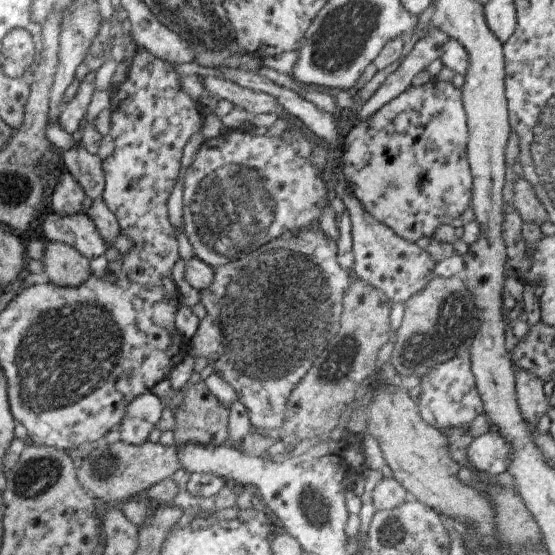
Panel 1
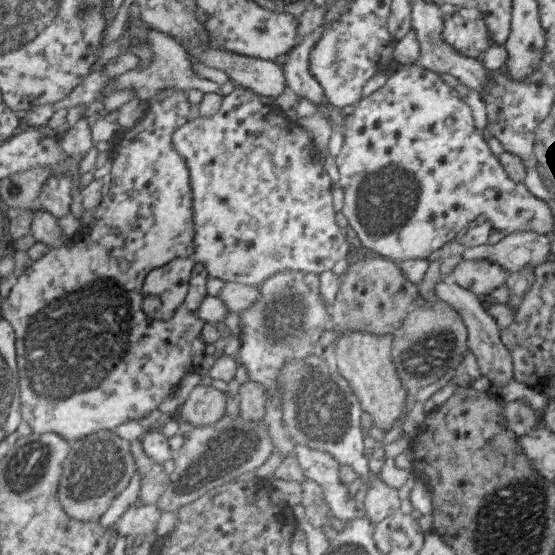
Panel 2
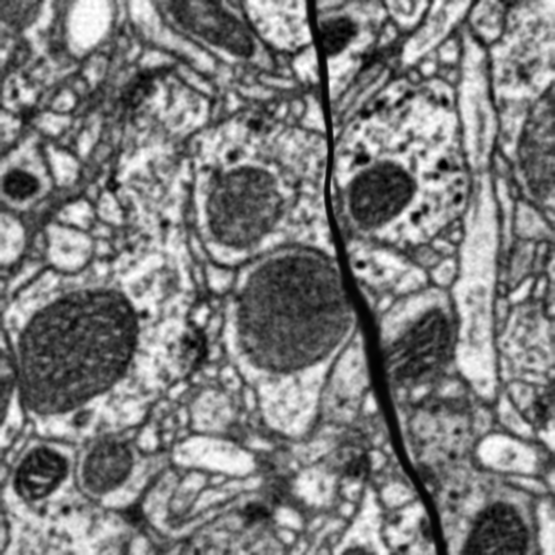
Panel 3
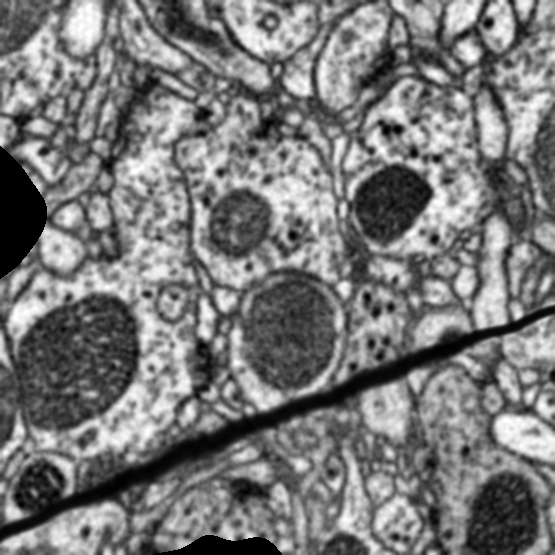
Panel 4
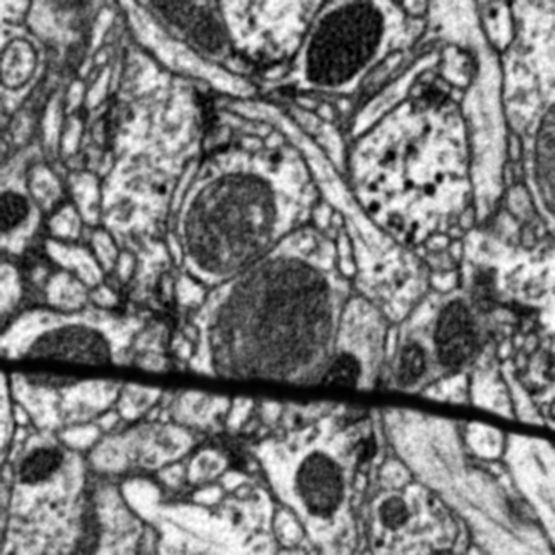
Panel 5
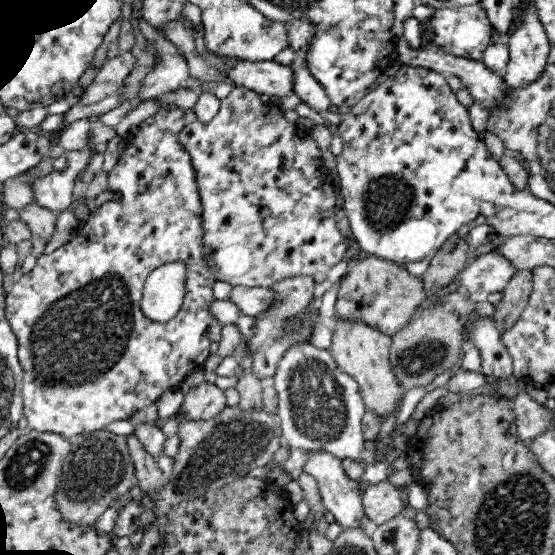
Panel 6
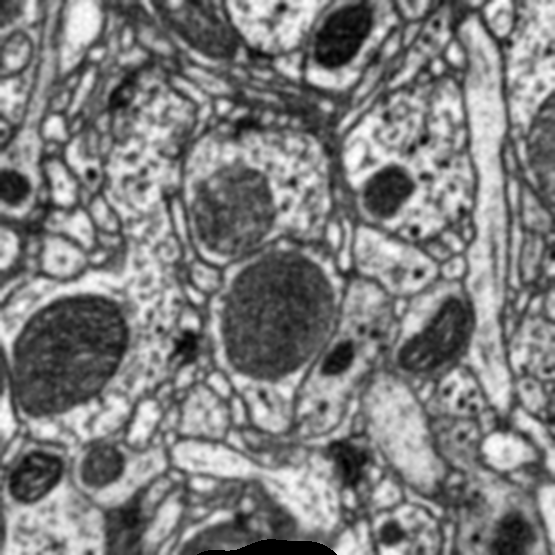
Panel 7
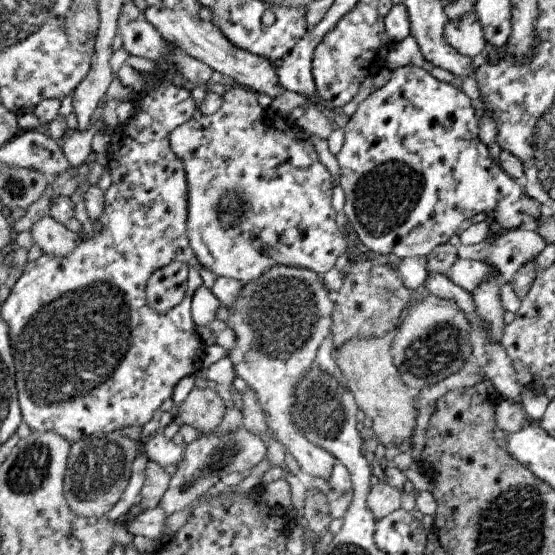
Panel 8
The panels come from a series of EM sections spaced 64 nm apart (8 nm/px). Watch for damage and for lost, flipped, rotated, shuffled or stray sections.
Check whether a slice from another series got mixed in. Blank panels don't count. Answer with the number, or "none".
none

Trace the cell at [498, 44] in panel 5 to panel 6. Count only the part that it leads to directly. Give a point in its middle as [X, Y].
[500, 4]

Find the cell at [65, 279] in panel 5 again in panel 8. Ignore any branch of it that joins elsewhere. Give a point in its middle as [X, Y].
[53, 239]

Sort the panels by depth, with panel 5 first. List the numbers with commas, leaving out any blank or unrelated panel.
5, 1, 7, 3, 4, 8, 2, 6

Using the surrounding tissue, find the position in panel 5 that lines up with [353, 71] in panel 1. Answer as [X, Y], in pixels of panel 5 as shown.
[351, 81]

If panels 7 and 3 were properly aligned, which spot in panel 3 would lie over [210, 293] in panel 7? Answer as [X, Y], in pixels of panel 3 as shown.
[217, 292]

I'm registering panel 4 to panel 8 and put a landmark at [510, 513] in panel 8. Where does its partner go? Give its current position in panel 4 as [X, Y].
[502, 494]

